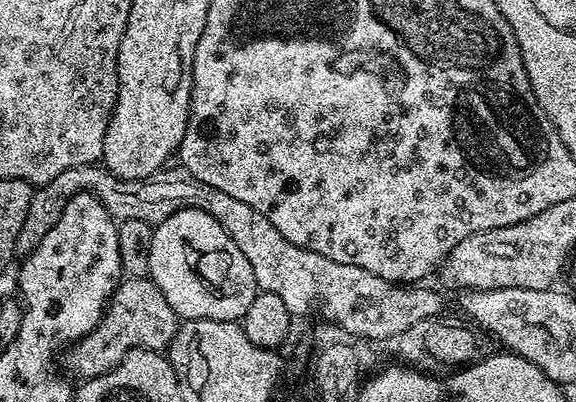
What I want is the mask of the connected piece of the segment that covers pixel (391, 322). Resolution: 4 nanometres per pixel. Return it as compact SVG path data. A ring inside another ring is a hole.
M96 163L62 169L54 181L41 183L33 190L30 209L26 209L26 221L22 221L22 233L18 233L16 255L29 255L38 241L46 237L58 217L62 217L66 201L83 191L97 195L117 221L137 219L155 225L187 207L210 213L210 217L214 217L214 221L230 233L234 245L242 249L242 257L250 261L254 281L261 292L269 291L282 297L286 309L296 317L306 314L311 307L317 307L324 314L321 316L329 323L336 323L346 336L392 341L406 333L410 325L418 325L418 321L423 319L435 319L443 312L440 311L444 307L443 297L424 287L428 285L391 283L366 269L358 269L358 265L342 265L338 261L330 261L330 257L322 257L322 253L302 249L294 245L294 241L286 241L286 237L282 237L282 233L278 233L278 229L274 229L274 225L270 225L258 209L250 209L250 205L230 197L230 193L222 193L222 189L214 189L214 185L198 181L194 173L179 165L165 166L150 177L141 179L119 179L107 167Z

